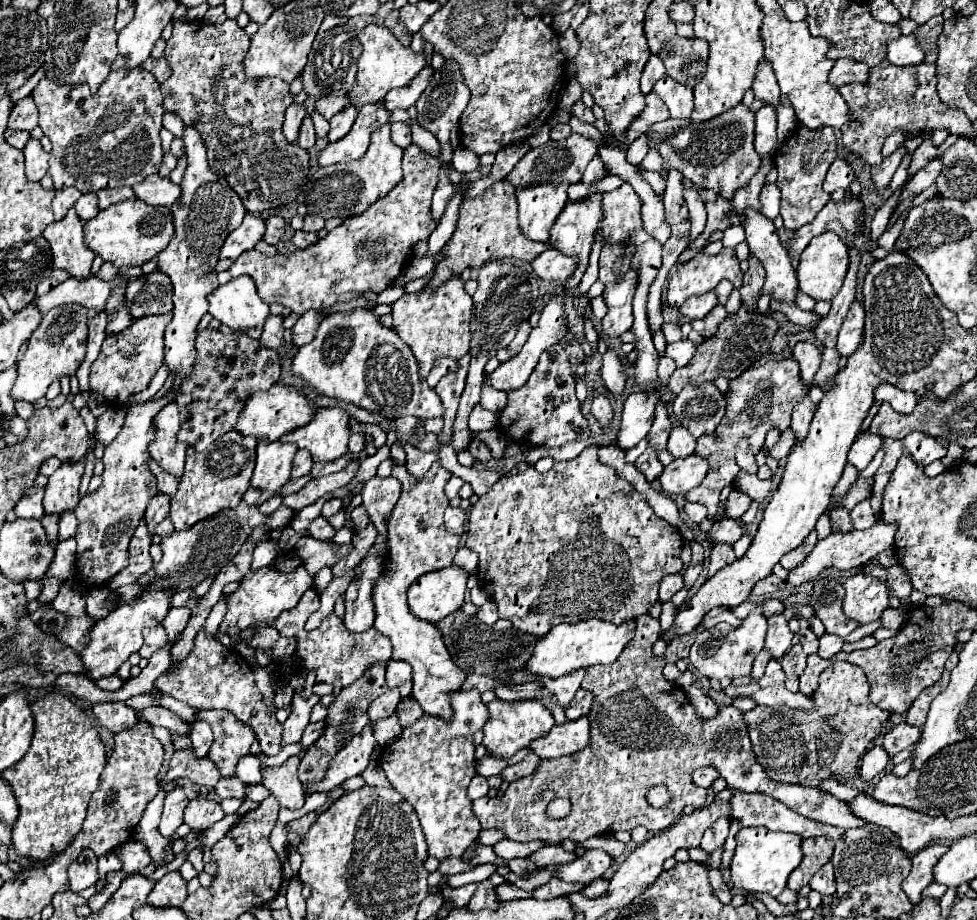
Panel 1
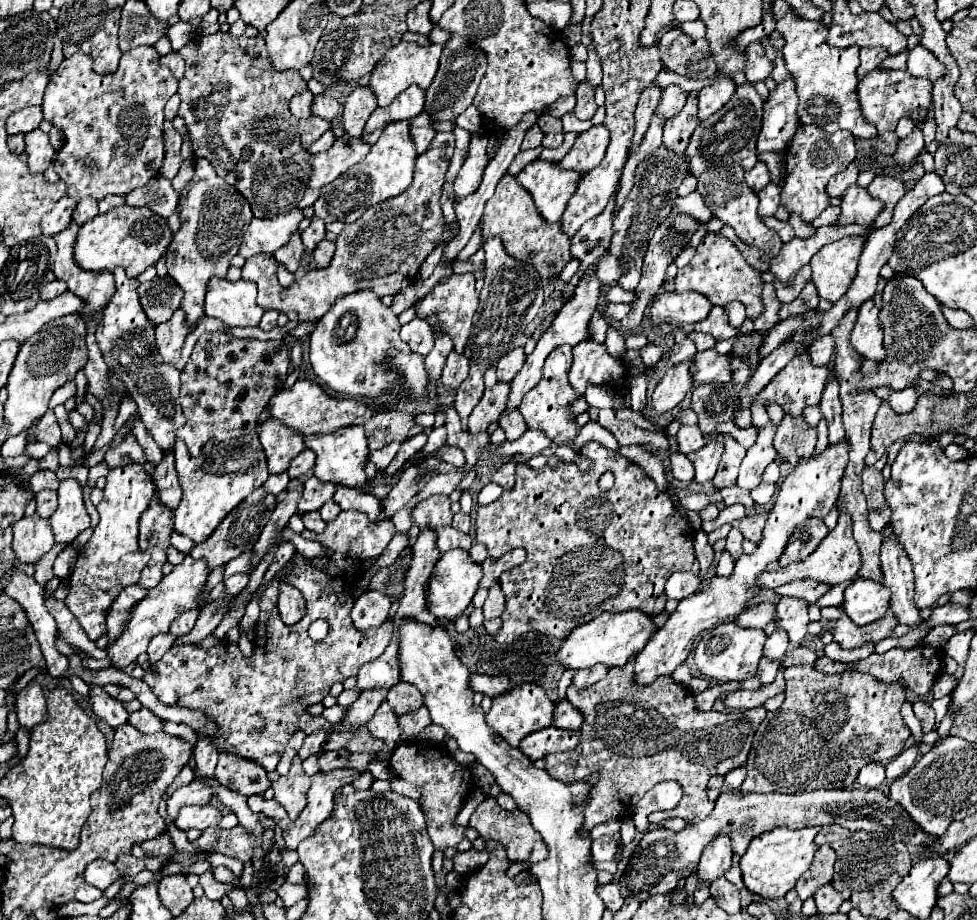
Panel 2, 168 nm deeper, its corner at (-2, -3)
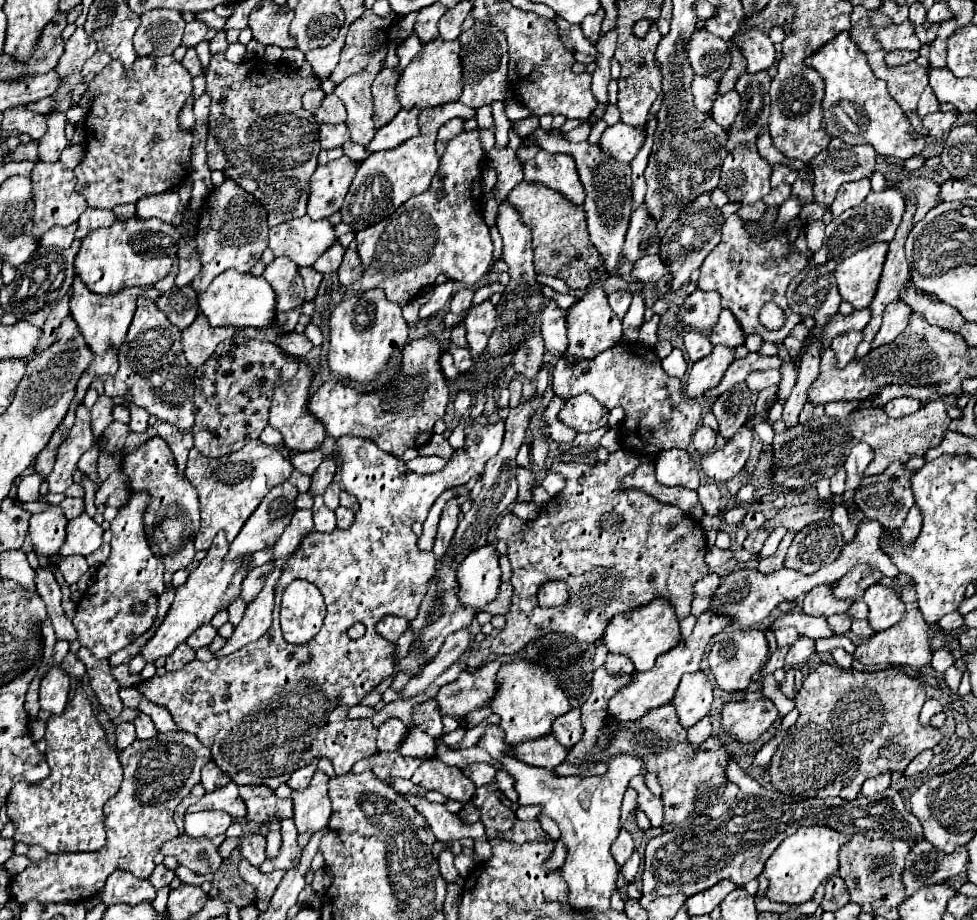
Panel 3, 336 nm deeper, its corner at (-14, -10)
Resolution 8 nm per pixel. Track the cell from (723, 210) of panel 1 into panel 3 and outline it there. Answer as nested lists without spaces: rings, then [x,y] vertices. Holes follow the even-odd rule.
[[[738,145],[722,165],[718,187],[742,205],[752,205],[762,201],[770,191],[772,165],[760,157],[756,149],[744,149]]]

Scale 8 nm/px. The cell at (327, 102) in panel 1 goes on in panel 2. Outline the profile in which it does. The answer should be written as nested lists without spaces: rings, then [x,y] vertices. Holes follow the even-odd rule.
[[[318,94],[318,96],[314,96],[314,102],[312,102],[312,114],[332,122],[340,114],[340,104],[338,104],[338,100],[334,100],[330,96]]]

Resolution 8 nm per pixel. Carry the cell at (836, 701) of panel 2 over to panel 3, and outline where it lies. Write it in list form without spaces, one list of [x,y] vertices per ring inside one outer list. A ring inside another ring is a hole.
[[[822,663],[804,679],[802,689],[796,694],[794,703],[800,711],[800,717],[796,725],[790,727],[790,733],[784,737],[772,757],[772,785],[776,791],[788,793],[792,797],[840,797],[846,801],[856,799],[864,779],[876,777],[880,773],[902,773],[918,753],[934,749],[942,741],[940,729],[922,727],[918,721],[924,701],[926,693],[920,681],[910,679],[900,669],[860,673],[854,669],[840,669]]]

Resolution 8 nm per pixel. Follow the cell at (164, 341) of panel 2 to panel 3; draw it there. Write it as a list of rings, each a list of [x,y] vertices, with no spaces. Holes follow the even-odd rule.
[[[200,313],[196,321],[182,331],[182,345],[186,359],[192,367],[200,367],[222,343],[224,339],[232,337],[238,329],[228,329],[228,327],[210,327],[208,319]]]

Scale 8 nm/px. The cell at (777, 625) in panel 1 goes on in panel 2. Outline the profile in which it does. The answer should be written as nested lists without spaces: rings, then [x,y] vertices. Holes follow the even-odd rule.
[[[782,598],[776,604],[776,628],[782,628],[790,636],[790,644],[798,646],[806,636],[808,604],[800,598]]]

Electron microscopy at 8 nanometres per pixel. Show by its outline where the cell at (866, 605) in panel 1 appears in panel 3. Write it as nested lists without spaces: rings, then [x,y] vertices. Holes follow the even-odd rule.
[[[872,585],[864,593],[864,601],[870,607],[868,621],[874,631],[884,631],[896,625],[904,615],[904,603],[892,587]]]

